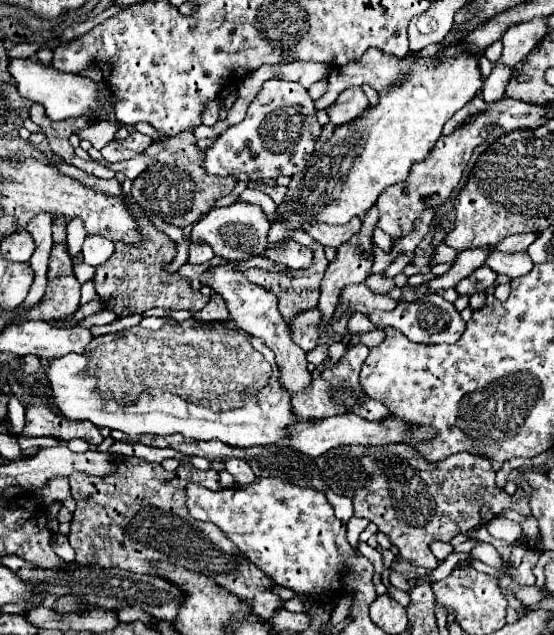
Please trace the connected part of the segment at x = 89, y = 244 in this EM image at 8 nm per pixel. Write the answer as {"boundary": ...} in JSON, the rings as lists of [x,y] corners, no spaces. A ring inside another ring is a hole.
{"boundary":[[[89,235],[83,243],[83,261],[87,265],[101,265],[103,261],[107,261],[107,257],[111,257],[113,251],[113,243],[107,241],[105,237],[99,235]]]}

